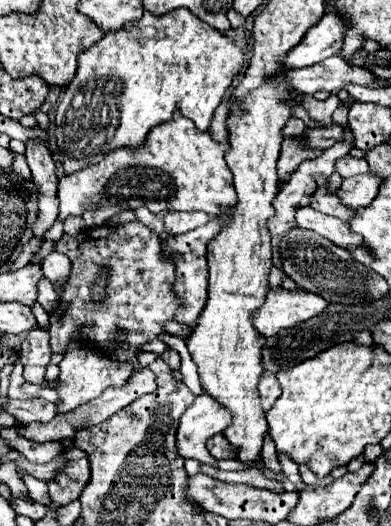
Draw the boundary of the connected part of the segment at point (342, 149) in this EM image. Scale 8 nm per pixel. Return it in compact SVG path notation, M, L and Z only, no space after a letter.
M346 126L346 140L344 140L344 142L338 142L338 144L334 144L332 148L324 150L322 156L316 158L316 160L306 160L306 162L302 162L302 164L296 168L296 172L292 174L292 180L290 180L288 184L280 186L280 192L278 192L278 196L274 198L274 210L276 210L276 216L272 216L272 218L268 220L268 224L266 224L272 236L286 234L288 230L292 230L292 228L296 226L296 218L294 218L296 210L302 208L302 206L308 206L308 202L310 202L310 194L312 194L314 188L316 188L314 174L316 174L316 172L322 172L324 176L330 176L330 174L334 172L334 164L336 164L336 160L342 158L342 156L346 156L346 154L350 152L352 146L354 146L354 136L352 136L350 128Z

